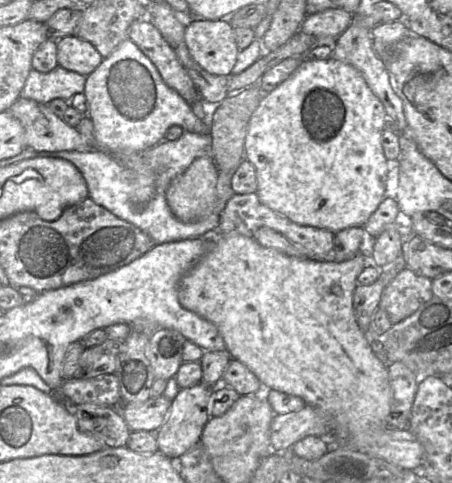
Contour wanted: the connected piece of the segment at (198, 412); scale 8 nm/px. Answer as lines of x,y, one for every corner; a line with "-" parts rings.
201,382
191,388
179,390
164,423
155,433
158,451
160,453
169,459
179,458
194,445
200,443
202,432
210,418
210,404
213,389

